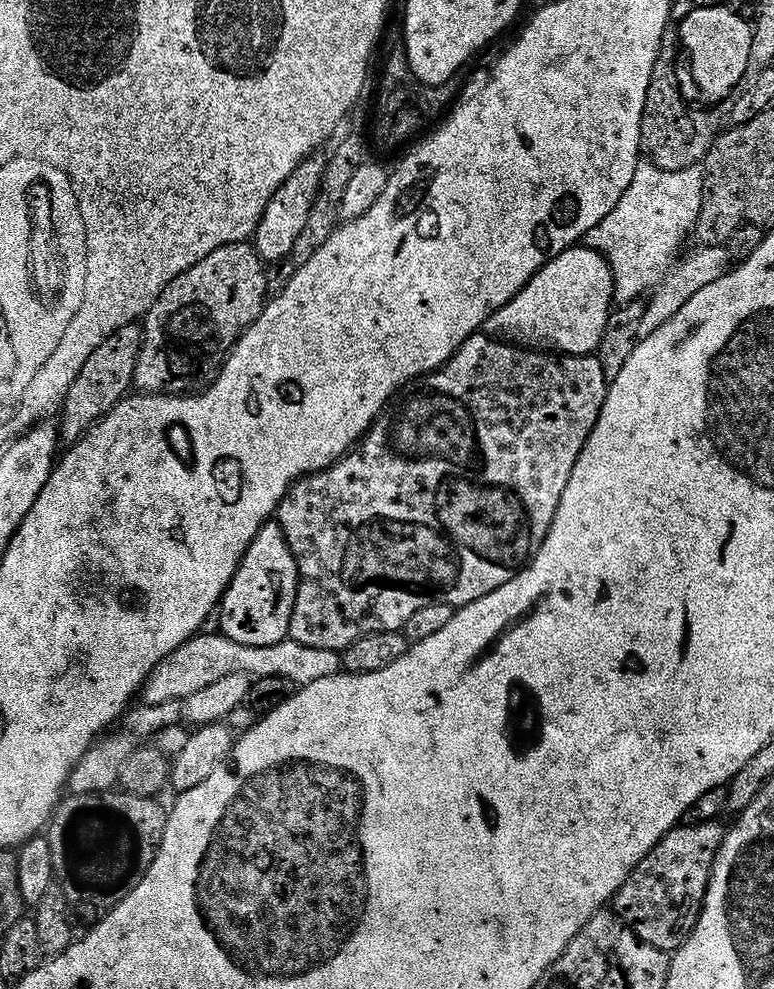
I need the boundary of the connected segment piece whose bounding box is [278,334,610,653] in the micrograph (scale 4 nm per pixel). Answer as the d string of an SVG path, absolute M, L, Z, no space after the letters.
M483 334L471 336L439 372L430 372L419 380L413 380L376 417L376 423L368 429L355 454L336 461L324 472L306 476L293 484L280 504L278 523L300 571L300 589L290 618L289 637L306 648L343 653L363 636L372 636L375 632L400 632L423 607L445 604L459 610L506 586L506 582L532 563L533 556L542 546L562 502L562 494L566 494L570 474L574 474L574 466L602 414L609 387L610 378L604 373L599 355L549 354L543 350L502 344Z

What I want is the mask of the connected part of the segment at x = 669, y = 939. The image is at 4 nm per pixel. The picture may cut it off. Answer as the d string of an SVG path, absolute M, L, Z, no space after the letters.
M696 822L693 828L677 826L667 832L630 874L614 901L614 912L643 944L669 954L681 948L696 929L712 867L724 841L725 825Z

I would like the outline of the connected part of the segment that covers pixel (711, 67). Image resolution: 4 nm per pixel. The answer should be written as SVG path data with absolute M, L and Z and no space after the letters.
M730 6L693 9L684 19L683 38L689 51L693 52L694 74L701 82L702 94L709 99L732 96L737 91L736 86L749 73L752 41L748 37L748 28L730 14Z

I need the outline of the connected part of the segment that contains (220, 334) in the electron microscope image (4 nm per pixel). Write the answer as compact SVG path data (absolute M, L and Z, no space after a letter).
M251 243L227 244L214 254L202 258L198 266L186 270L174 282L170 282L166 293L168 310L161 305L151 308L142 321L144 345L136 367L135 387L144 394L196 394L213 384L224 368L224 358L232 353L232 348L240 341L240 336L262 314L270 299L268 276L264 273L262 256Z

